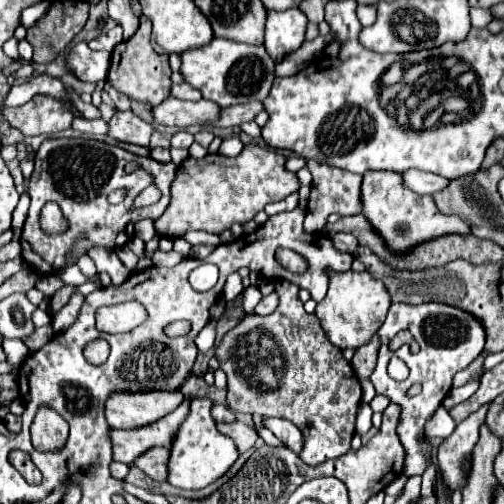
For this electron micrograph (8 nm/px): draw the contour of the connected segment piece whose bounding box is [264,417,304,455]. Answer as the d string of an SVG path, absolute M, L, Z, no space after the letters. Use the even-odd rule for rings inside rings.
M264 419L264 423L266 423L266 427L278 437L278 439L282 439L294 453L302 453L302 447L304 447L304 435L302 435L302 431L292 423L292 421L288 421L288 419Z

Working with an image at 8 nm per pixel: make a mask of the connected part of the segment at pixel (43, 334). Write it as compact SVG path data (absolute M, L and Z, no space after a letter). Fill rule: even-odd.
M40 327L40 329L36 329L30 337L24 337L24 343L28 345L30 351L38 351L42 345L48 343L48 339L50 339L52 335L54 335L54 333L52 333L52 327Z

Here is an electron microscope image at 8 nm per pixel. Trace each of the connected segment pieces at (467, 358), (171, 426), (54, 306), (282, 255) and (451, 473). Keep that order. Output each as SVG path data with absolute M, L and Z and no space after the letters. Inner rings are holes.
M392 303L390 307L394 307L394 309L388 311L388 317L376 331L382 345L378 351L378 365L376 365L370 381L374 383L376 393L384 393L390 397L392 403L402 405L402 421L398 425L398 437L400 437L404 449L416 449L416 453L422 453L422 473L424 473L432 459L432 443L428 439L428 435L422 435L424 427L430 421L430 417L438 411L444 397L448 395L448 391L452 387L452 377L458 371L466 369L484 351L486 329L476 315L472 315L464 309L446 305L446 303L422 303L422 305ZM402 329L410 329L410 333L414 335L414 339L418 343L418 351L410 351L410 345L402 345L398 349L398 357L406 363L406 367L410 369L410 375L404 381L394 381L388 375L388 361L394 355L394 351L390 351L388 343ZM412 383L422 385L422 393L416 397L406 395L406 391L410 389Z
M184 399L174 413L166 415L162 421L154 425L146 425L142 429L130 429L130 431L110 431L112 445L114 445L114 461L122 463L134 463L142 453L146 453L152 447L164 447L172 449L174 437L178 433L178 427L190 413L192 399Z
M64 287L58 293L54 293L54 297L50 301L50 313L56 313L58 309L62 309L66 305L66 301L70 299L72 293L74 293L74 287Z
M278 249L276 251L276 259L282 261L280 265L286 269L290 269L290 273L304 273L308 269L308 263L298 255L298 253L292 253L290 249Z
M490 403L482 405L476 413L464 419L456 427L456 431L438 447L438 467L448 491L462 489L466 485L466 477L460 467L462 457L474 449L480 435L480 427L488 415L488 409L490 409Z

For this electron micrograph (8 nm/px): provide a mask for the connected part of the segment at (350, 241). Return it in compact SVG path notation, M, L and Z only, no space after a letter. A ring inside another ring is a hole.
M336 233L336 235L332 237L332 241L334 241L334 245L336 245L340 251L348 251L348 253L354 253L356 247L358 247L358 241L356 241L354 237L346 235L346 233Z

